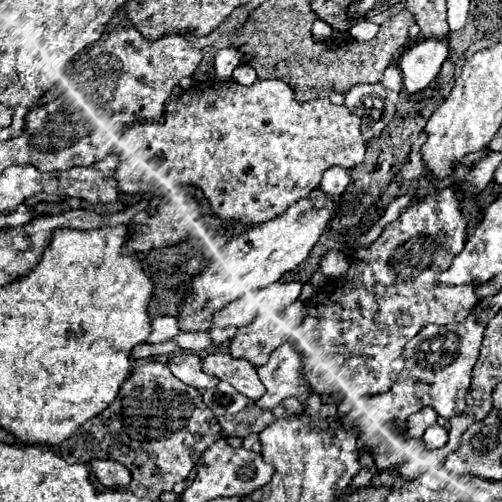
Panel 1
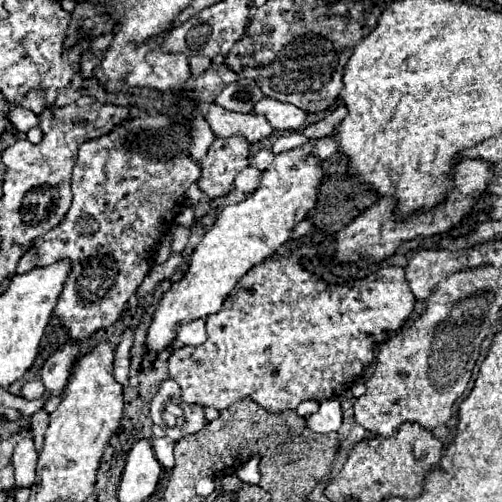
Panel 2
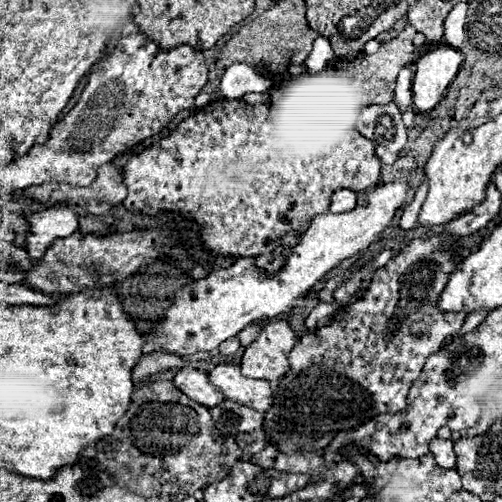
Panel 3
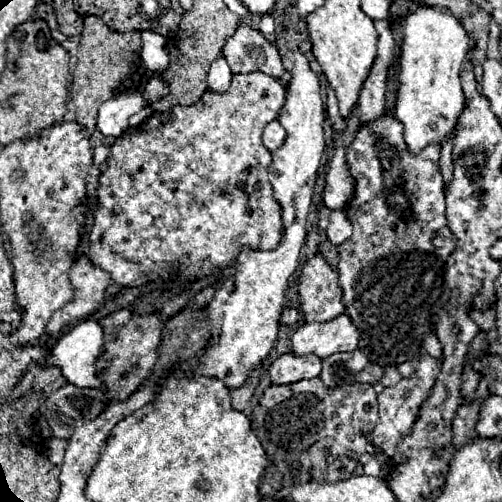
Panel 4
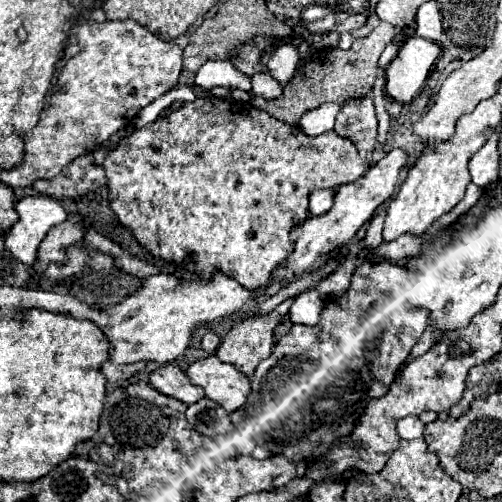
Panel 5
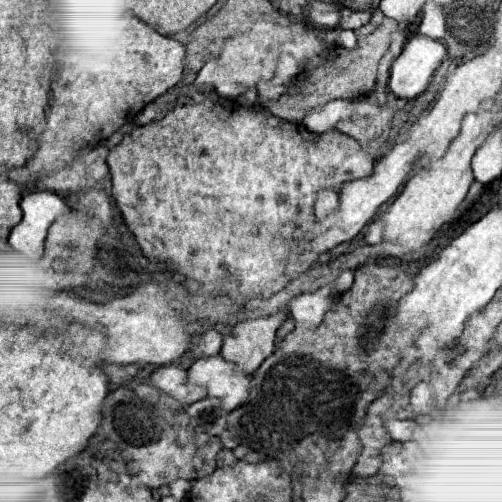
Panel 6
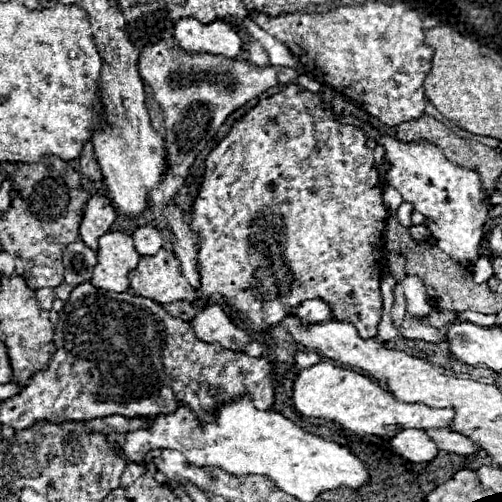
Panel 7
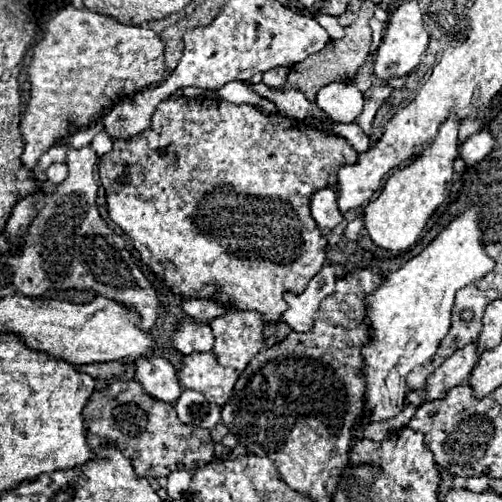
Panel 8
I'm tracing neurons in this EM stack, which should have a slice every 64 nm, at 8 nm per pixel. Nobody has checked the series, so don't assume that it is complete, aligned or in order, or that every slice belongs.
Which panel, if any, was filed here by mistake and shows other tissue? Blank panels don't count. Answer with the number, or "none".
none

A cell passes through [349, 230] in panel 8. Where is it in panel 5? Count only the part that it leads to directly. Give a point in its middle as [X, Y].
[373, 238]

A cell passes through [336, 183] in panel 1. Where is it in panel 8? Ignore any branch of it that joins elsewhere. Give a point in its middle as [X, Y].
[325, 209]

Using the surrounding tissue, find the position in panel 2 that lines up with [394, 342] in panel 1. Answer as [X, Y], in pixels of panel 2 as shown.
[86, 199]

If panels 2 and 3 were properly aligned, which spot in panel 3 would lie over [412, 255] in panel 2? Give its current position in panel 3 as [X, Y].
[113, 214]

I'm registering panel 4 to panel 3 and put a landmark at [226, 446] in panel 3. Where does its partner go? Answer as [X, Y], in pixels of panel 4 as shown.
[356, 389]

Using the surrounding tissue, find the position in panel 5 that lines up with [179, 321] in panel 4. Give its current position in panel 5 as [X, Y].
[125, 269]

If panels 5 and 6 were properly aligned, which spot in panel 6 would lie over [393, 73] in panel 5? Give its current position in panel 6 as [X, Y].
[397, 70]

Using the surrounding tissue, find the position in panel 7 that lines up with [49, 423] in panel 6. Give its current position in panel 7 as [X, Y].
[21, 118]

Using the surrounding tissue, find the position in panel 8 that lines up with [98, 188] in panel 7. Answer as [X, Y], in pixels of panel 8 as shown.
[135, 367]

